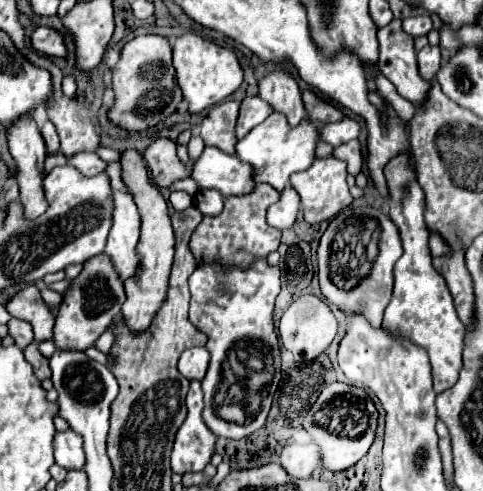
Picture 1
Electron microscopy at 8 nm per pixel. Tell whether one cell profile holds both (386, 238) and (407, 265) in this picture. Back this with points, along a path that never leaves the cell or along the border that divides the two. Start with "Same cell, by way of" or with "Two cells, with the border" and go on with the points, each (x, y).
Two cells, with the border (381, 327), (386, 306), (390, 303), (393, 294), (393, 271), (396, 262), (403, 254), (403, 244), (398, 227), (392, 222), (387, 212)

